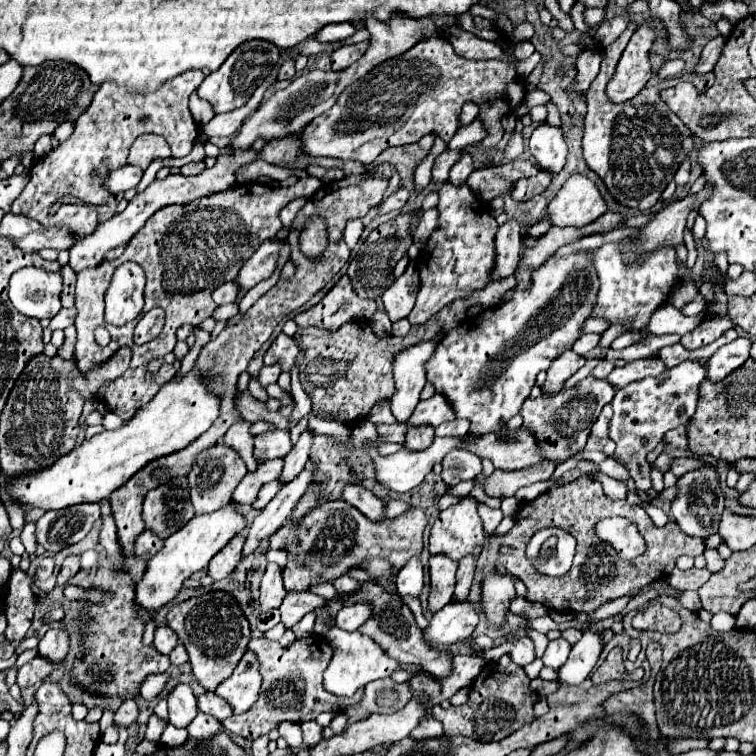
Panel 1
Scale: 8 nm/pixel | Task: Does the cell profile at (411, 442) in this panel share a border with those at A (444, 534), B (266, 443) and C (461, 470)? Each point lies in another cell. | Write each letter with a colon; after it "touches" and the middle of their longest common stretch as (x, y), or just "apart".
A: apart
B: apart
C: apart

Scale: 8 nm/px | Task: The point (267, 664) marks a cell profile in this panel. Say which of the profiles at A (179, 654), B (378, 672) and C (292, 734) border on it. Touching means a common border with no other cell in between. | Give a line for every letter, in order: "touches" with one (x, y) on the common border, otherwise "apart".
A: apart
B: touches (326, 668)
C: touches (289, 721)

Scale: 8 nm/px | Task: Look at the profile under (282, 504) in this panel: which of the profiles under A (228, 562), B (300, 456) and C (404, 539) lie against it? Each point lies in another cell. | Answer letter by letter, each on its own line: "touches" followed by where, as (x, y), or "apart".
A: touches (243, 547)
B: touches (297, 473)
C: touches (278, 529)

